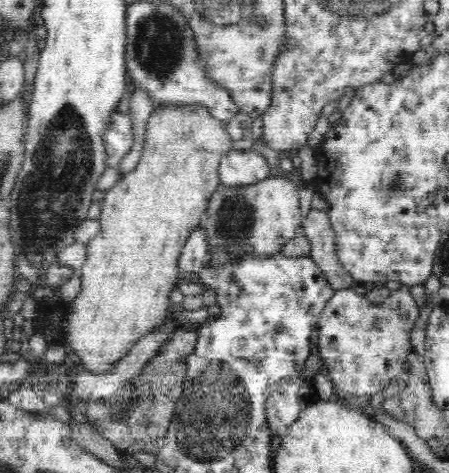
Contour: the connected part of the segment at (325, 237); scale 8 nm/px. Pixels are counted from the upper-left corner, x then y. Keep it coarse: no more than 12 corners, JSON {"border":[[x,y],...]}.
{"border":[[310,209],[301,235],[310,258],[334,290],[356,284],[336,250],[326,211]]}

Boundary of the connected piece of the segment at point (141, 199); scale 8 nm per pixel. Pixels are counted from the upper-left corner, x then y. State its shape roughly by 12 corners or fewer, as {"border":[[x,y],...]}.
{"border":[[154,109],[101,200],[66,343],[110,374],[164,322],[232,137]]}

